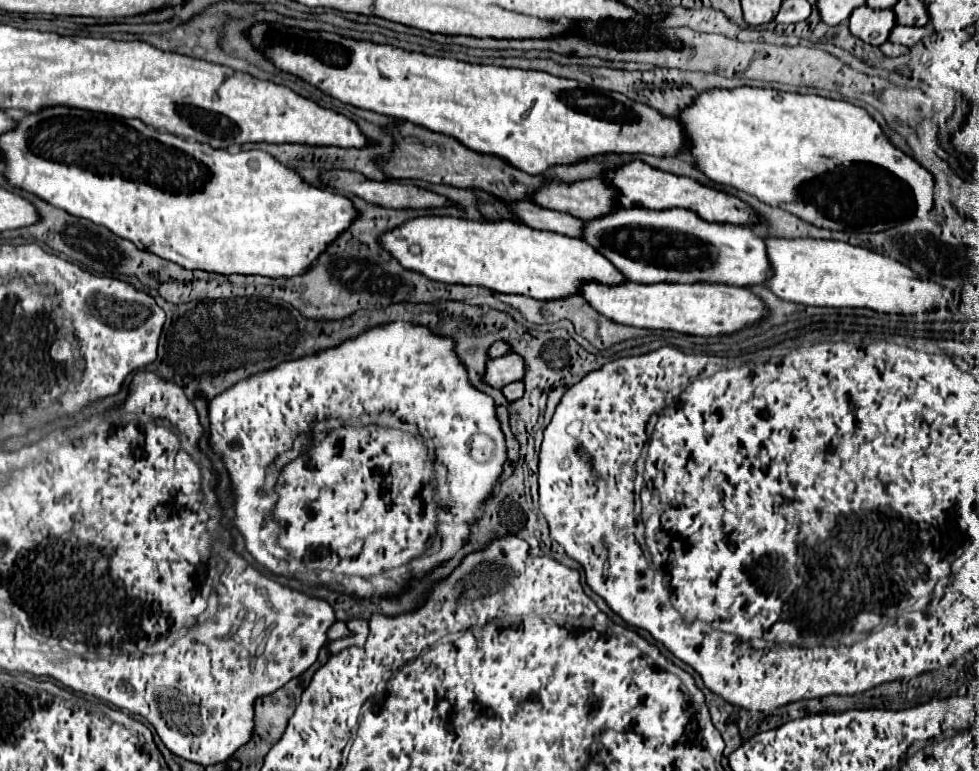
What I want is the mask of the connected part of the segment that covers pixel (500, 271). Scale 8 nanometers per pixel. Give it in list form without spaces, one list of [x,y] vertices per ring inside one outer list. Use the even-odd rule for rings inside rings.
[[[418,217],[406,221],[402,227],[388,231],[380,239],[382,247],[388,249],[402,267],[418,271],[428,279],[456,285],[478,285],[496,293],[508,295],[526,295],[536,301],[556,301],[572,295],[580,295],[580,289],[586,281],[598,281],[602,285],[622,285],[626,277],[614,269],[614,265],[602,257],[592,245],[586,245],[582,239],[572,239],[560,233],[536,231],[524,223],[514,221],[468,221],[456,217]],[[418,245],[420,253],[412,253],[410,247]]]

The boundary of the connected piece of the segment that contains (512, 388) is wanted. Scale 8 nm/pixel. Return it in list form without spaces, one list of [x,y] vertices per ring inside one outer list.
[[[516,381],[516,383],[510,383],[510,385],[506,385],[506,387],[502,389],[502,393],[504,393],[504,397],[506,397],[508,401],[520,399],[520,397],[524,395],[524,383],[520,383],[520,381]]]

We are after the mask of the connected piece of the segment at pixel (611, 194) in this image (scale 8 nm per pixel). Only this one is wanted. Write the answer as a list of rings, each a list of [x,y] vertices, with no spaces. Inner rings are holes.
[[[588,179],[572,185],[548,181],[536,195],[536,205],[570,213],[582,221],[592,221],[598,215],[612,213],[618,207],[618,191],[606,181]]]

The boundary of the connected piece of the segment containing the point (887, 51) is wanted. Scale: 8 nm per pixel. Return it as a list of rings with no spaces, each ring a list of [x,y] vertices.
[[[886,41],[886,43],[880,47],[880,51],[882,51],[884,55],[888,55],[888,57],[898,57],[898,55],[906,55],[910,49],[904,47],[904,45],[896,45],[896,43]]]

